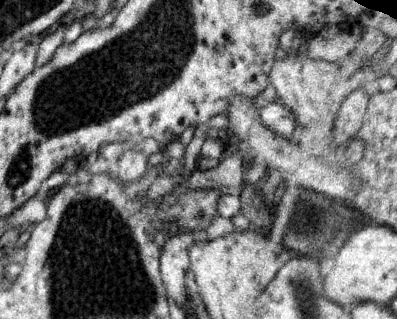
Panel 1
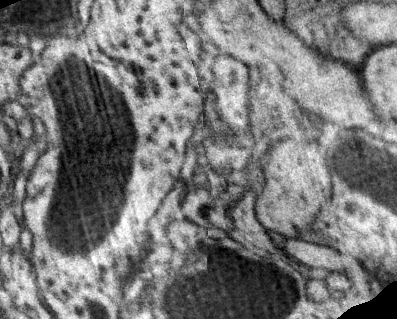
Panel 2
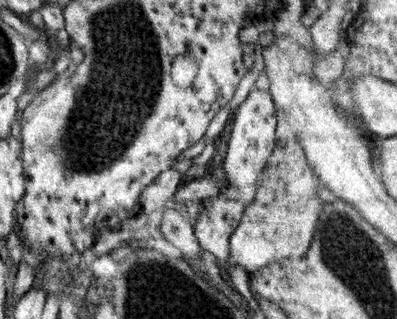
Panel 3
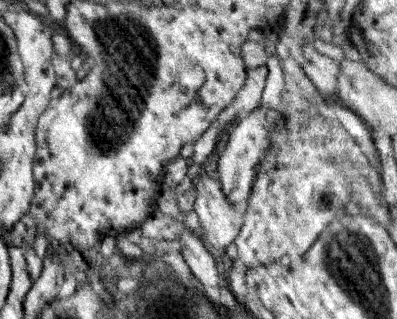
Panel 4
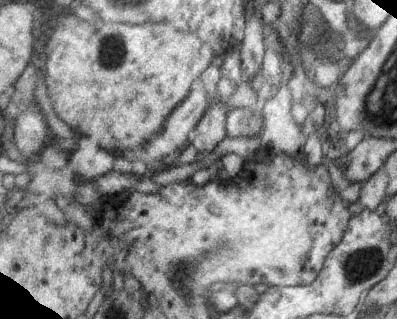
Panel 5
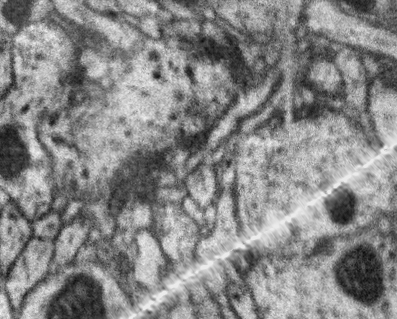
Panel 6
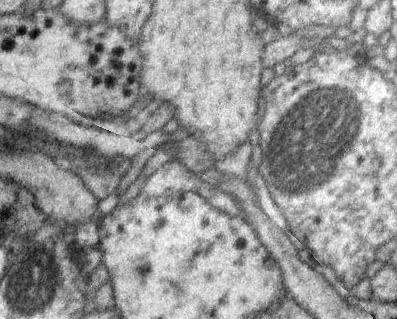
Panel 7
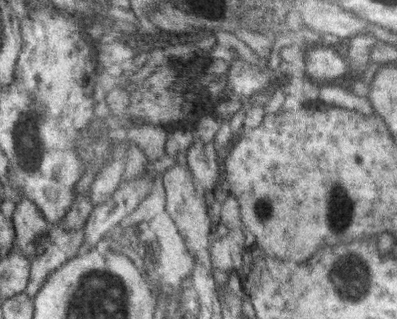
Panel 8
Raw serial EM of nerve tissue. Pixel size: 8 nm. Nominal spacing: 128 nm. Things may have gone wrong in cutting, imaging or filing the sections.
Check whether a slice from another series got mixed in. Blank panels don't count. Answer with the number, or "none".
7

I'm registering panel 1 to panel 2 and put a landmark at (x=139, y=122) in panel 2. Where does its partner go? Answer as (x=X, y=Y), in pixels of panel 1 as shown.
(x=194, y=78)

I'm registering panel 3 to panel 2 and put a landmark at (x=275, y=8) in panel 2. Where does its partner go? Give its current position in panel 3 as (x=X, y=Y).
(x=325, y=65)

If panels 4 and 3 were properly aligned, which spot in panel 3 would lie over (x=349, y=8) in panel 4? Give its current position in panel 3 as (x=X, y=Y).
(x=353, y=16)

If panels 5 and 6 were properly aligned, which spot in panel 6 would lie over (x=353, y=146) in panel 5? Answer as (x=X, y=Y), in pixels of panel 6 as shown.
(x=70, y=263)

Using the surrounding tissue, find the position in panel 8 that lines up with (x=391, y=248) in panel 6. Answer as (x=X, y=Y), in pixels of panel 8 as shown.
(x=382, y=249)

